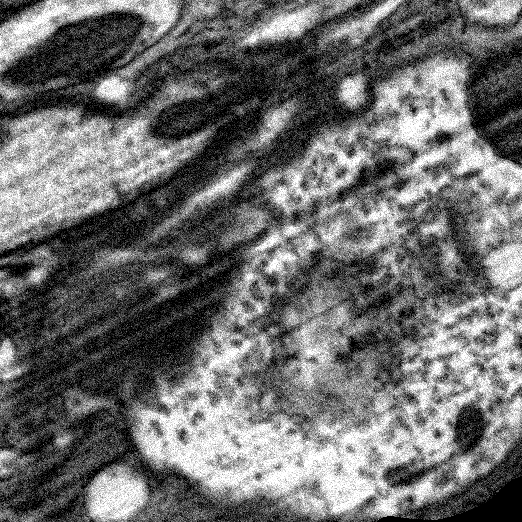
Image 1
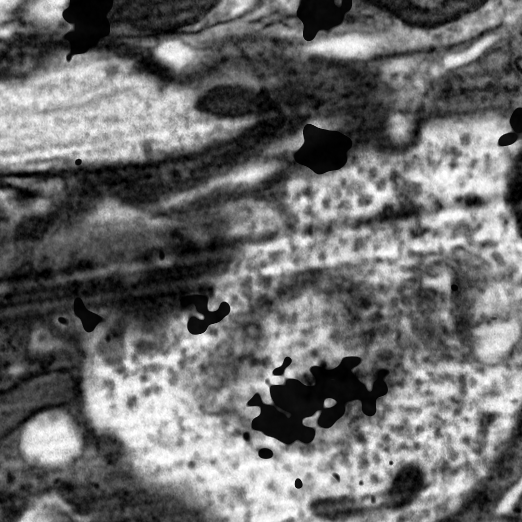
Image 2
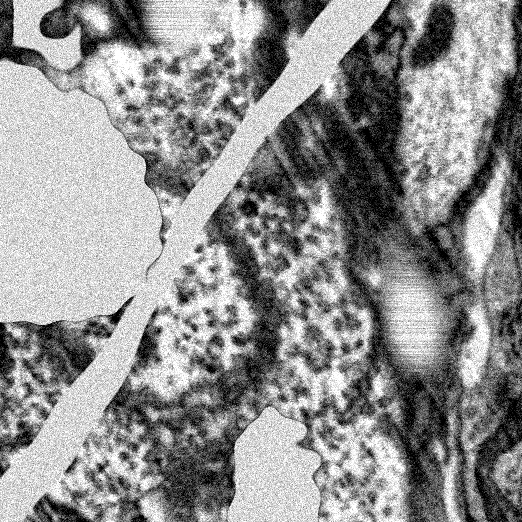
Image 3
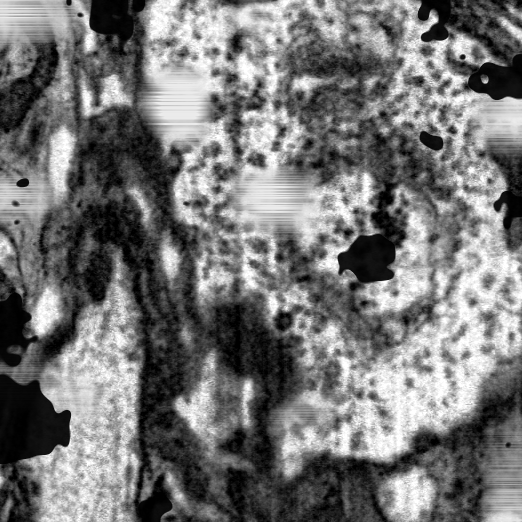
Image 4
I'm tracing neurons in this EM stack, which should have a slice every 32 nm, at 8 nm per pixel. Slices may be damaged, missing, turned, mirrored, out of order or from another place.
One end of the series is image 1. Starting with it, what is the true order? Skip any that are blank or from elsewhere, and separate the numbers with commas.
1, 2, 4, 3

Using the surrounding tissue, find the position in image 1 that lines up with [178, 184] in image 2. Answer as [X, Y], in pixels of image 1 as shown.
[158, 213]

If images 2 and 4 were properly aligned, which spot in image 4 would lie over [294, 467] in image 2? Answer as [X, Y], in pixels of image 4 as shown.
[470, 259]

